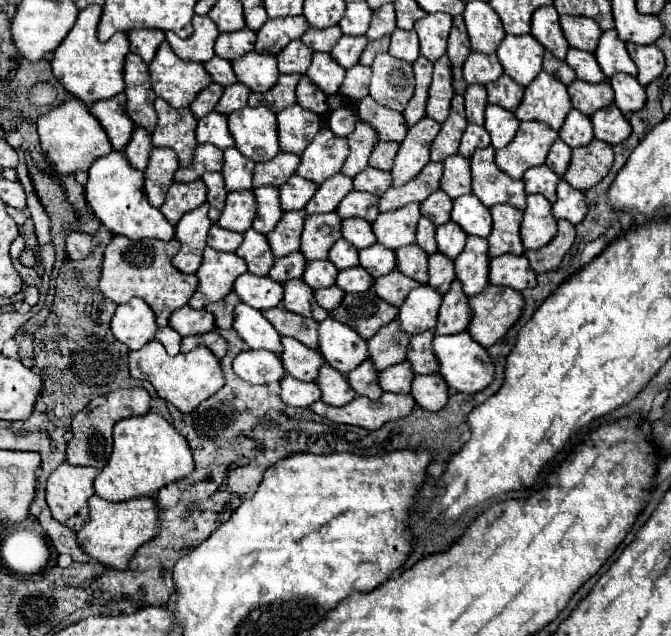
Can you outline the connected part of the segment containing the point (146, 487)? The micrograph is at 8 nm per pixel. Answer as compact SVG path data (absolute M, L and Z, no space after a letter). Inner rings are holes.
M159 414L119 420L113 428L113 452L95 478L95 494L109 502L123 502L139 496L153 496L163 486L183 480L193 472L193 456L187 440Z

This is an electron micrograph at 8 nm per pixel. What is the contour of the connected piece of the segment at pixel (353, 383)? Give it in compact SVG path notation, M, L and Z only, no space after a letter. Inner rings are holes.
M365 360L355 370L351 370L345 378L357 396L367 396L371 400L377 400L383 394L383 390L377 384L377 370L369 360Z

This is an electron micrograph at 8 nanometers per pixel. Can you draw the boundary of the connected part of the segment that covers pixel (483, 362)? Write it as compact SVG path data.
M467 332L451 334L451 336L435 336L433 338L433 354L439 362L439 374L447 382L451 390L475 394L483 388L487 388L493 380L493 364L489 360L489 354L483 346L479 346Z

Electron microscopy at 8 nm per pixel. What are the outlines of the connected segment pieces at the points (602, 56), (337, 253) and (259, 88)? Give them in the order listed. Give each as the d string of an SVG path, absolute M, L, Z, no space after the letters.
M607 30L601 34L597 50L595 50L595 58L607 78L611 78L617 72L625 72L631 76L637 74L637 66L629 58L629 54L625 50L625 42L621 42L617 38L615 30Z
M339 238L331 250L329 250L329 262L333 262L339 270L345 270L345 268L353 268L359 264L359 258L357 258L357 248L353 248L353 244L349 244L347 240Z
M249 52L235 60L233 72L251 92L267 92L279 78L275 56L259 52Z

